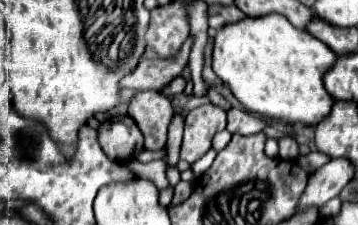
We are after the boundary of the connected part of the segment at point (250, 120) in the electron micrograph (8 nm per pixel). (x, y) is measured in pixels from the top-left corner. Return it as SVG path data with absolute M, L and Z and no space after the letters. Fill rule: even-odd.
M230 109L228 111L228 131L240 133L240 135L254 135L260 133L266 127L266 121L256 117L254 113L248 113L244 109Z

